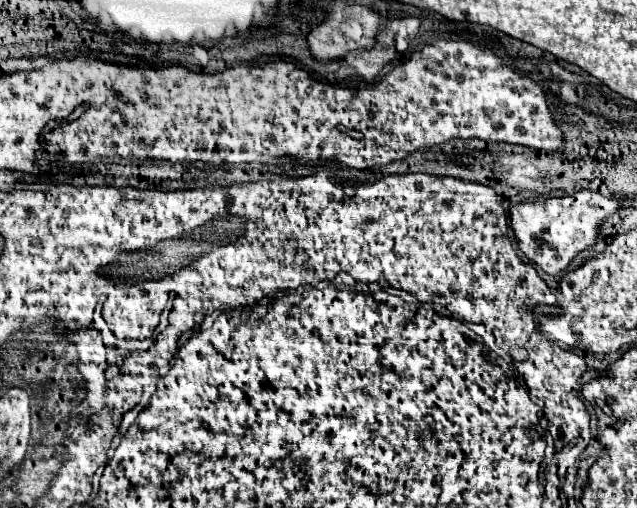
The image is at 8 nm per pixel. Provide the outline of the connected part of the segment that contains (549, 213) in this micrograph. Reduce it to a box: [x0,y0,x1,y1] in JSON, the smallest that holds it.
[510,191,620,275]

